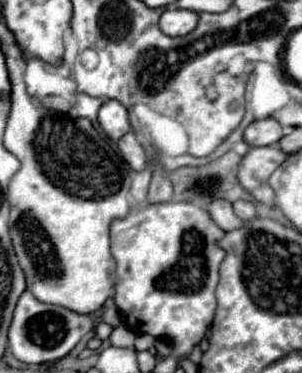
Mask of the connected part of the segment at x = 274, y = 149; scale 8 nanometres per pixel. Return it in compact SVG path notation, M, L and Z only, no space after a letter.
M278 145L268 147L252 147L240 161L238 181L240 185L262 205L274 209L274 191L268 185L272 171L284 163L286 153L280 151Z

